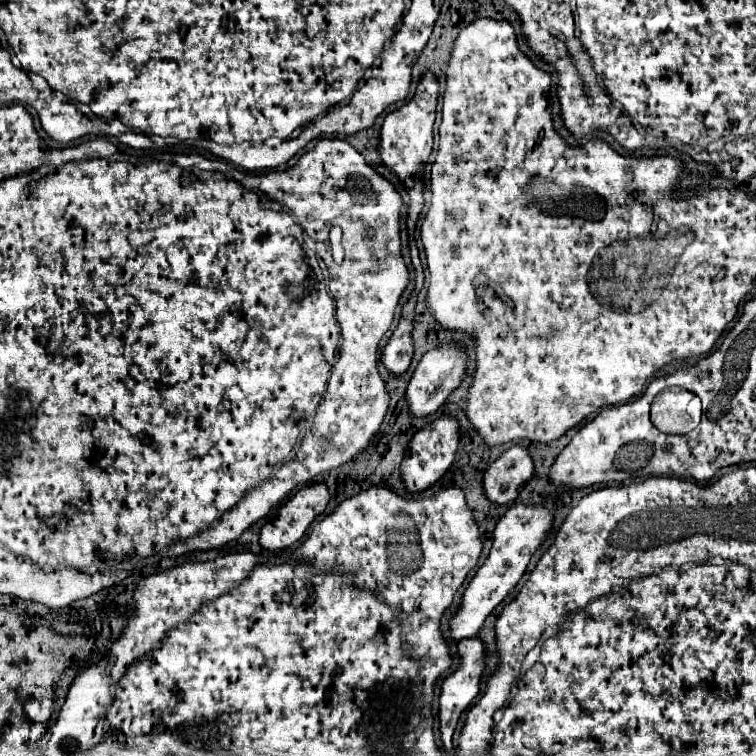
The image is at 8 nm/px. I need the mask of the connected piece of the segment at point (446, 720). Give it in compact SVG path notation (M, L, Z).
M470 637L470 639L462 639L458 641L458 659L460 665L456 667L456 671L452 675L448 675L442 685L440 685L440 709L438 709L438 719L440 719L440 737L442 737L442 745L444 749L452 749L452 733L454 727L458 723L460 713L474 701L474 697L480 691L478 679L482 677L482 667L484 667L484 647L482 641L478 637Z

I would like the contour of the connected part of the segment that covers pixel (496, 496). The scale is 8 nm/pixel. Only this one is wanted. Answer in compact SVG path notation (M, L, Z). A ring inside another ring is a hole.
M514 445L506 453L502 453L484 473L484 495L496 505L512 503L518 497L522 483L526 483L532 473L534 465L528 449Z

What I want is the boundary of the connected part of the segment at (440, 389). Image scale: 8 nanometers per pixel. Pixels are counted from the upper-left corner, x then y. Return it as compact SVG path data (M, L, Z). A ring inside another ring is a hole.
M442 345L438 349L428 351L420 363L416 365L416 371L408 383L408 391L406 391L406 399L408 399L408 407L410 407L410 415L414 419L420 417L428 417L432 413L436 413L444 401L448 399L448 395L462 383L462 377L466 373L466 355L460 351L460 347L456 345Z

